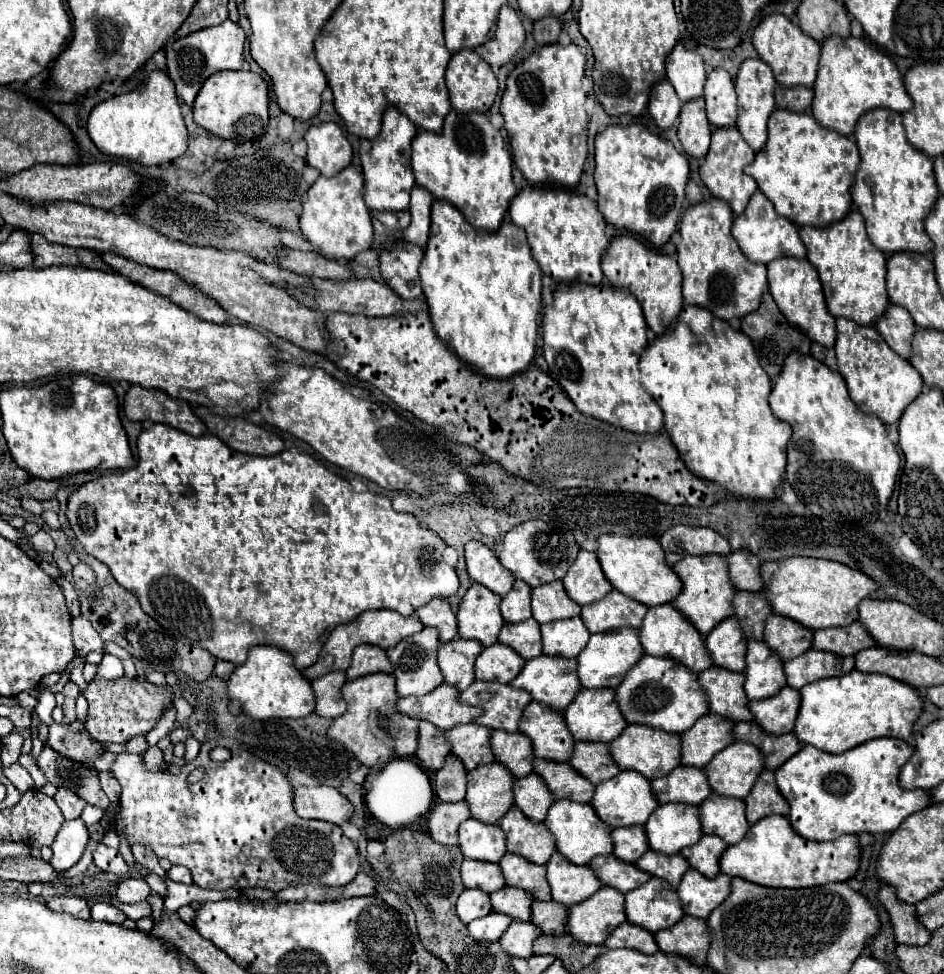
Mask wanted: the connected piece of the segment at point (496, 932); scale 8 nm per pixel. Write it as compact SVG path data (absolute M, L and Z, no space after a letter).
M487 914L479 920L473 920L467 928L469 928L469 934L473 940L477 942L495 942L501 938L501 934L507 930L507 926L511 924L513 920L507 918L505 914Z

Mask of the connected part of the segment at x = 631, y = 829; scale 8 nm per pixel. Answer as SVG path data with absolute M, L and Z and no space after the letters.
M627 826L611 830L613 854L623 862L637 862L647 852L647 838L643 838L643 826Z

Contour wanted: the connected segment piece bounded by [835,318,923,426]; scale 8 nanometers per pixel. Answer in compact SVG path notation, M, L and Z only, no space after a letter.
M837 318L837 344L835 344L839 372L847 382L849 396L865 414L877 416L883 424L895 424L903 410L921 394L923 380L919 372L895 354L873 326L859 326L851 320Z

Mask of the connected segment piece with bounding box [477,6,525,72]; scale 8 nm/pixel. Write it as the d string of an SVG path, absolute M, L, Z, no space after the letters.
M503 6L499 12L497 34L491 42L479 46L477 54L497 72L501 66L511 62L517 50L525 42L525 28L517 16L517 12L509 6Z

